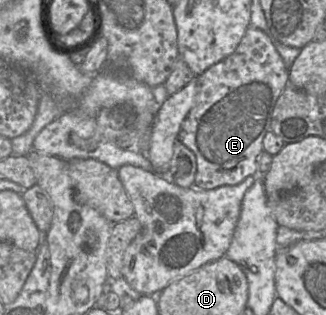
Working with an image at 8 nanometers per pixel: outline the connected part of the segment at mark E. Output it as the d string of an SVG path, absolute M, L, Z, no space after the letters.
M249 26L236 50L196 76L195 103L181 124L178 139L196 156L197 171L194 187L209 190L223 185L236 185L246 177L258 174L257 157L264 151L263 139L271 131L271 120L279 96L289 84L289 68L269 37L260 29Z

